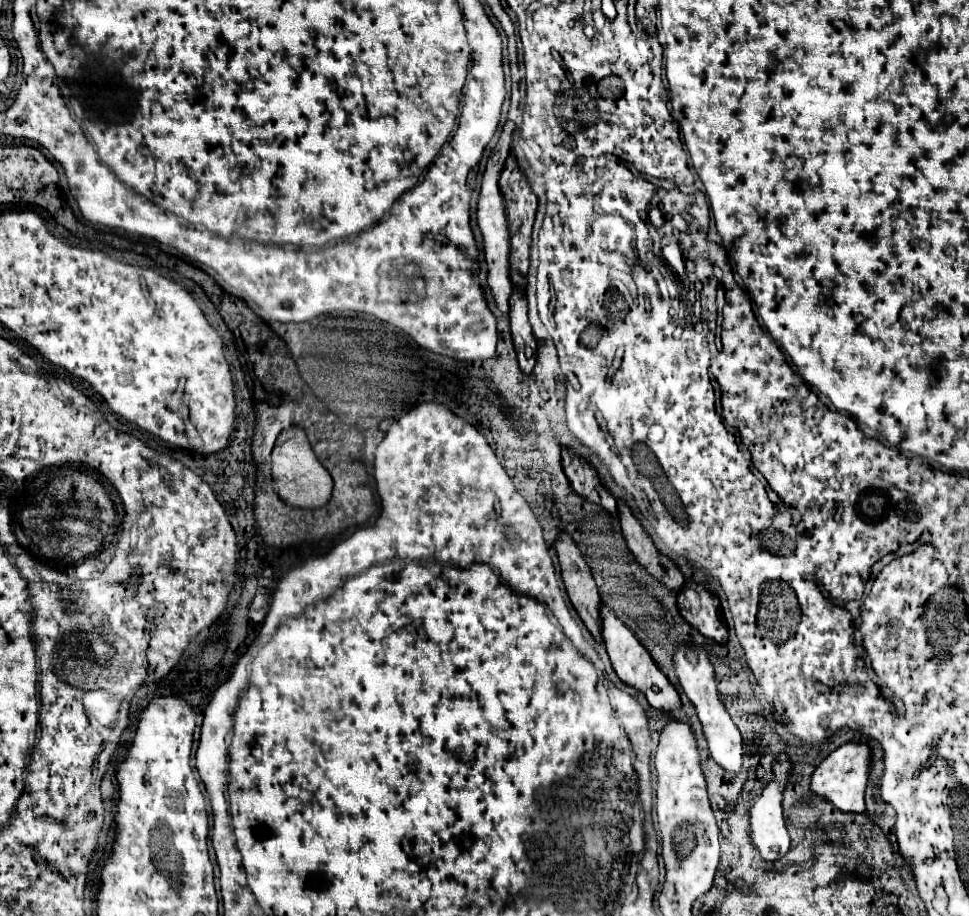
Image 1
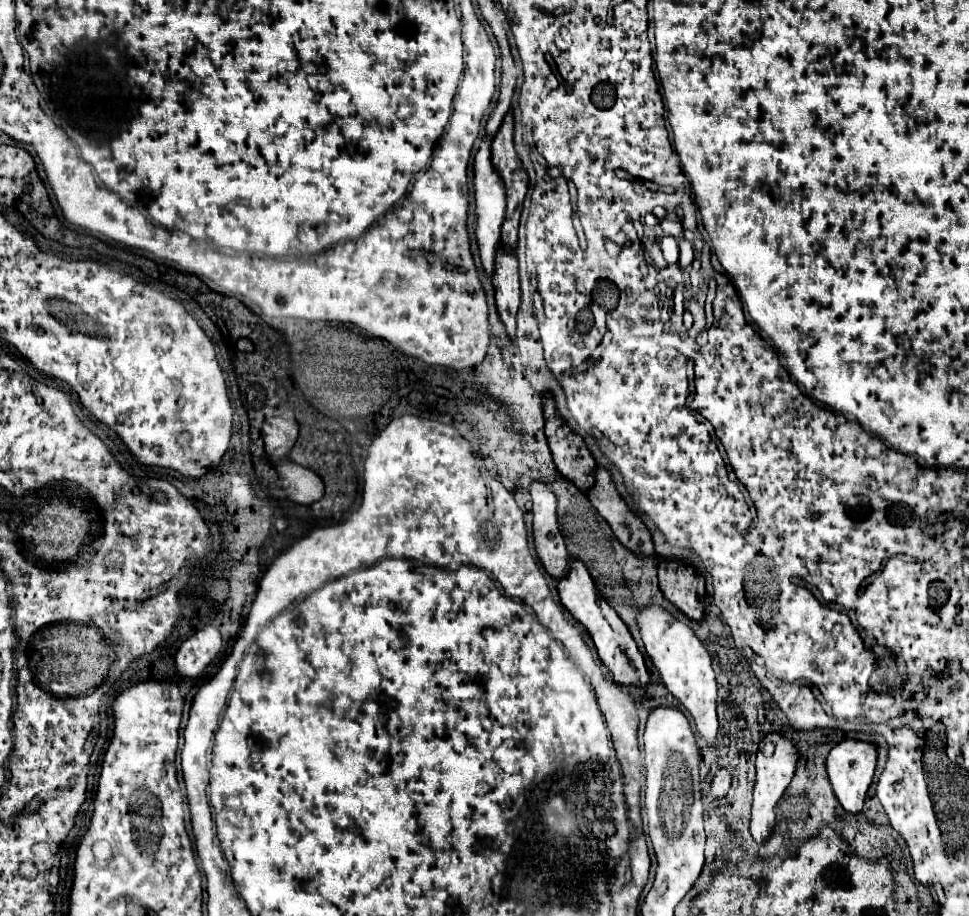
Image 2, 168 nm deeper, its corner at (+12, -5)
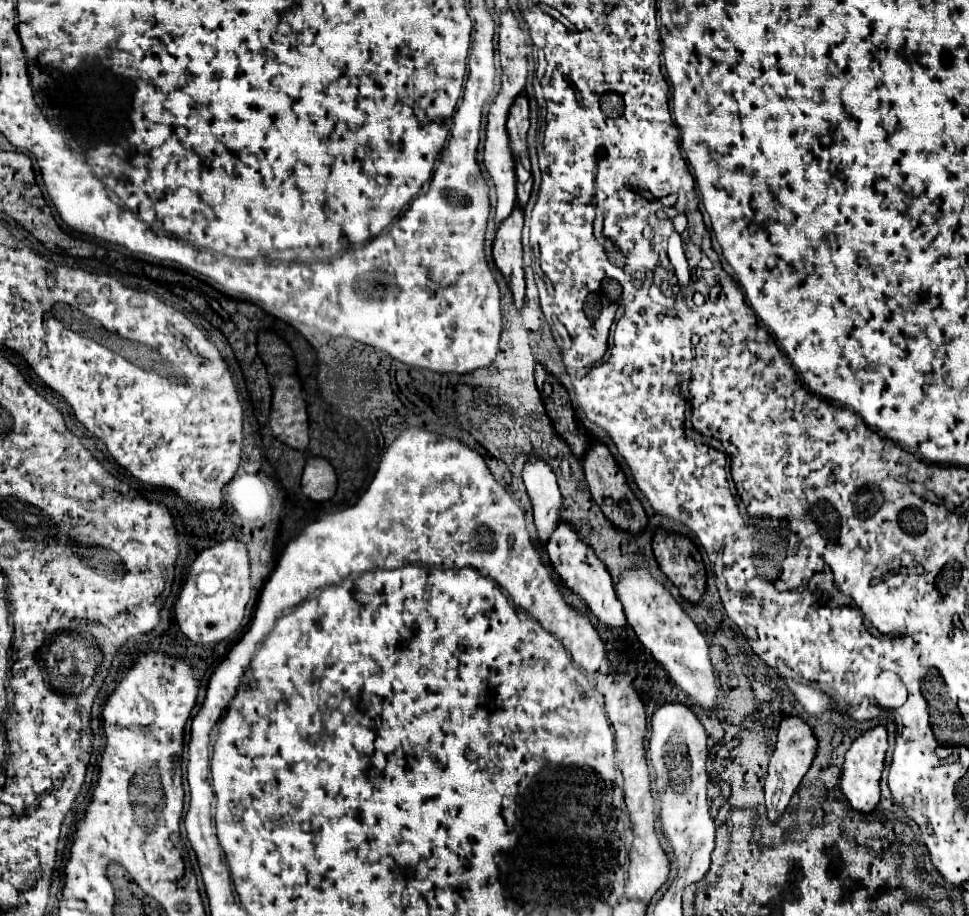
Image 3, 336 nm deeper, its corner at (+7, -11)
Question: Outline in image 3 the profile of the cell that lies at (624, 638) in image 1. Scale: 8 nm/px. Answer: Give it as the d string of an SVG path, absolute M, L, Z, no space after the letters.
M560 522L556 526L556 532L552 532L552 536L548 538L546 550L550 554L554 570L560 574L564 584L572 592L582 596L582 600L588 604L588 608L594 612L594 616L600 622L606 622L610 628L622 628L626 624L624 610L622 610L622 604L616 598L614 584L612 584L612 578L610 578L610 574L606 570L606 564L600 558L596 558L592 548L578 538L576 530L568 522Z

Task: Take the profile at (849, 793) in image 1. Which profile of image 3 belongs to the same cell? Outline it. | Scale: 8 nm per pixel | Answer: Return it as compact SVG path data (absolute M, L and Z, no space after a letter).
M880 724L866 730L860 738L856 738L846 754L842 776L840 776L840 790L844 792L844 796L848 798L848 802L856 812L868 814L880 802L880 774L884 770L886 750L888 750L888 736L886 736L886 728Z

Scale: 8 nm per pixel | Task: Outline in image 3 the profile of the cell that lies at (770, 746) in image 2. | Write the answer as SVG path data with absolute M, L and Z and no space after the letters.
M786 716L780 722L780 730L778 730L778 742L776 742L776 750L772 754L770 766L768 766L768 778L766 778L766 808L768 808L768 818L774 822L778 820L778 816L784 812L784 808L788 806L792 794L796 792L798 784L802 782L804 774L808 772L814 754L816 754L818 742L816 736L812 732L812 728L800 718L800 716Z

